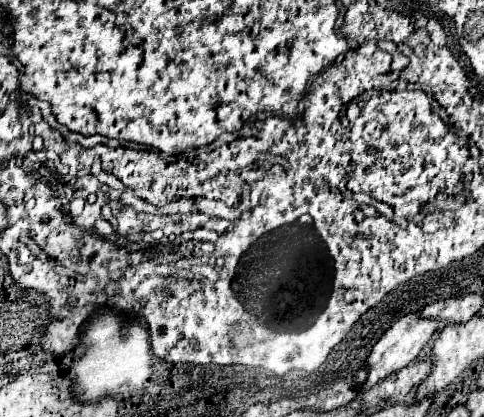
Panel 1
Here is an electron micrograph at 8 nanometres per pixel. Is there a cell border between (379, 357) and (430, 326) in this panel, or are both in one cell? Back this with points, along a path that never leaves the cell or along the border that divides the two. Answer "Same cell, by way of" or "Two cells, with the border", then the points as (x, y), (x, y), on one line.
Same cell, by way of (377, 355), (387, 343)

